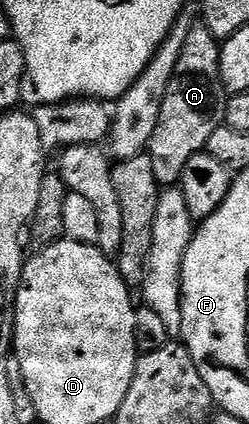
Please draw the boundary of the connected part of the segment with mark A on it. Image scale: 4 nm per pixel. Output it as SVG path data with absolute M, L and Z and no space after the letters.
M203 24L194 25L192 32L187 36L187 44L183 44L183 56L179 56L179 64L175 64L175 76L171 76L171 84L167 84L167 96L163 96L159 124L155 124L155 132L147 147L158 187L173 188L180 183L187 160L202 153L207 140L211 140L211 132L223 125L226 101L227 91L221 82L221 42L215 36L211 36L211 32L207 32Z

